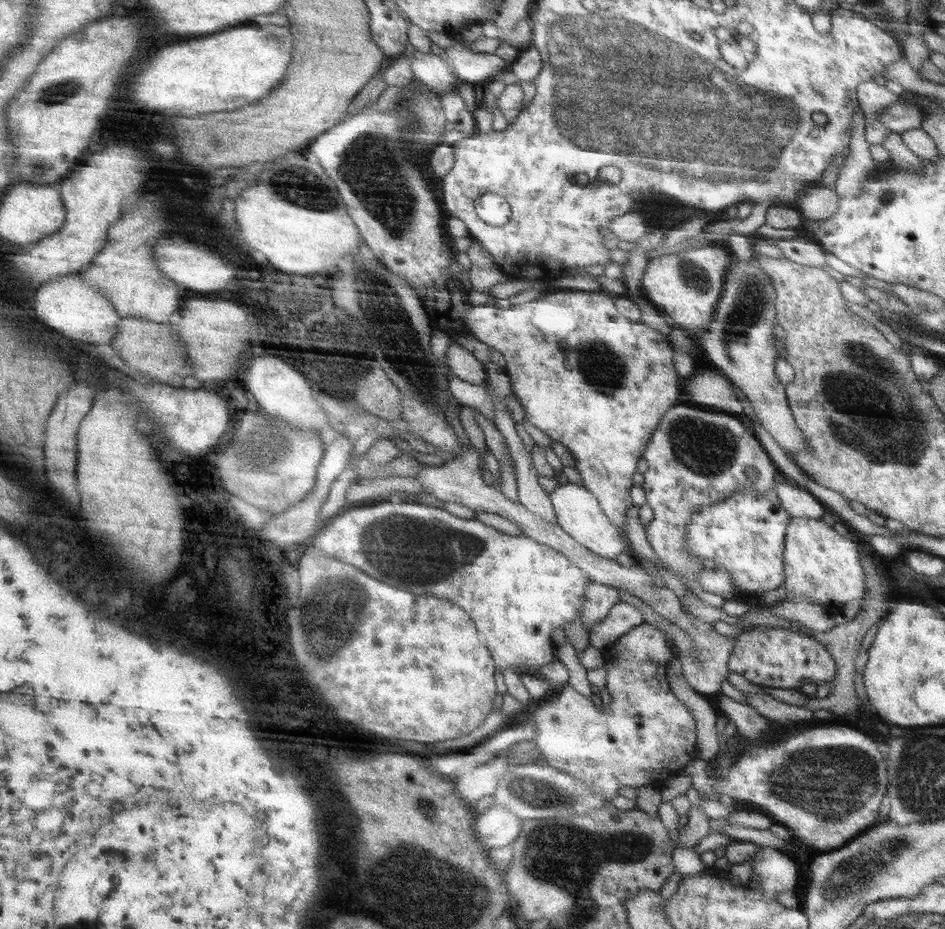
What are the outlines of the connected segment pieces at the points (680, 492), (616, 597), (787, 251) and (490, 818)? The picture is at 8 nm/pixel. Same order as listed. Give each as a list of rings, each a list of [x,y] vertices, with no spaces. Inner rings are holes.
[[[689,403],[677,404],[660,421],[660,425],[654,431],[648,447],[644,454],[648,471],[645,473],[645,484],[642,488],[647,498],[647,504],[653,510],[654,518],[645,526],[646,539],[659,561],[668,567],[668,570],[676,577],[684,577],[688,586],[696,584],[697,576],[701,572],[709,570],[706,562],[697,561],[686,548],[687,526],[691,523],[693,516],[703,506],[714,504],[721,500],[730,498],[739,488],[755,488],[764,494],[771,488],[775,488],[776,472],[780,472],[771,460],[766,449],[754,432],[748,430],[748,426],[736,418],[736,415],[722,411],[700,408]],[[751,468],[757,474],[756,480],[746,477],[746,469]]]
[[[593,581],[589,583],[581,620],[589,634],[591,634],[591,628],[605,619],[610,609],[618,602],[620,602],[620,591],[616,587]]]
[[[795,236],[794,238],[776,239],[776,246],[780,248],[786,259],[793,260],[798,264],[818,268],[827,266],[824,255],[827,250],[818,242],[814,243],[806,238]]]
[[[494,804],[479,815],[477,835],[489,850],[504,848],[520,838],[526,821],[507,807]]]

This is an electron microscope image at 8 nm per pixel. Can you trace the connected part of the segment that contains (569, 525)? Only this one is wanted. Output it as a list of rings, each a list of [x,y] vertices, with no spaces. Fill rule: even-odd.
[[[575,483],[557,485],[550,494],[550,498],[556,508],[559,524],[590,552],[615,561],[618,554],[629,553],[622,536],[620,536],[619,526],[602,510],[601,503],[589,489]]]

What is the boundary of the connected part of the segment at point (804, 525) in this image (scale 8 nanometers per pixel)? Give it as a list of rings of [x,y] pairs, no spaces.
[[[821,518],[790,519],[785,537],[785,580],[782,584],[787,594],[783,600],[805,596],[814,604],[836,613],[848,602],[863,598],[865,578],[858,556],[860,552],[861,543],[854,542],[850,536],[841,536]]]

